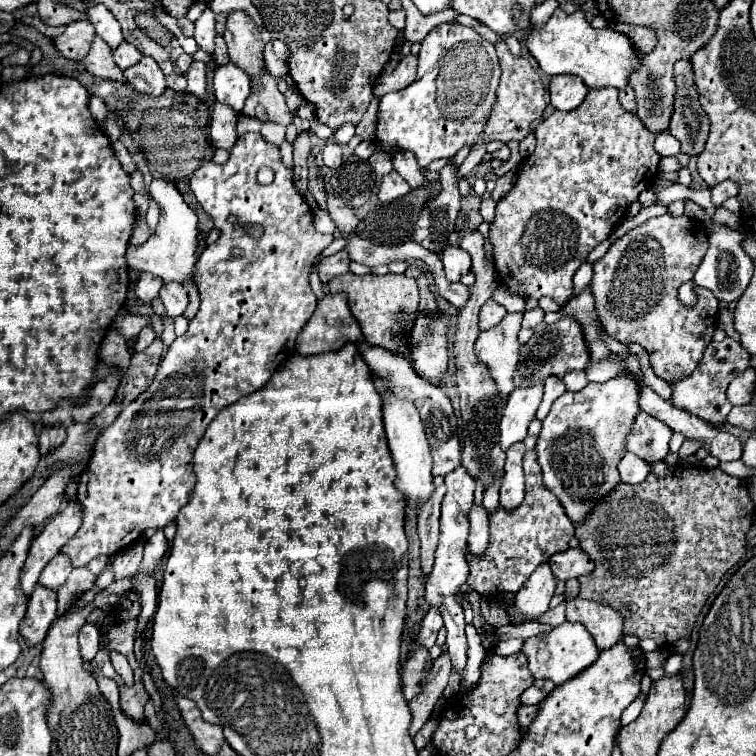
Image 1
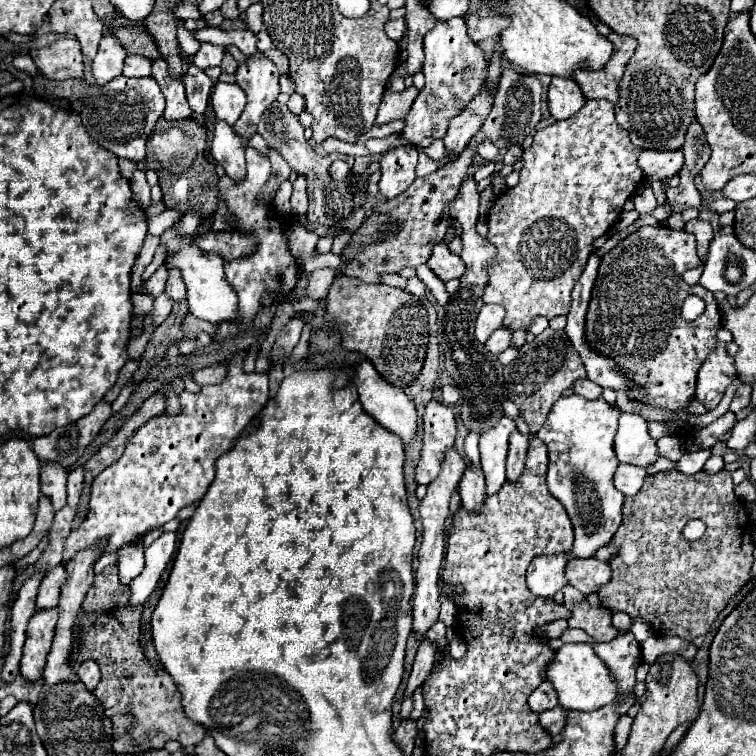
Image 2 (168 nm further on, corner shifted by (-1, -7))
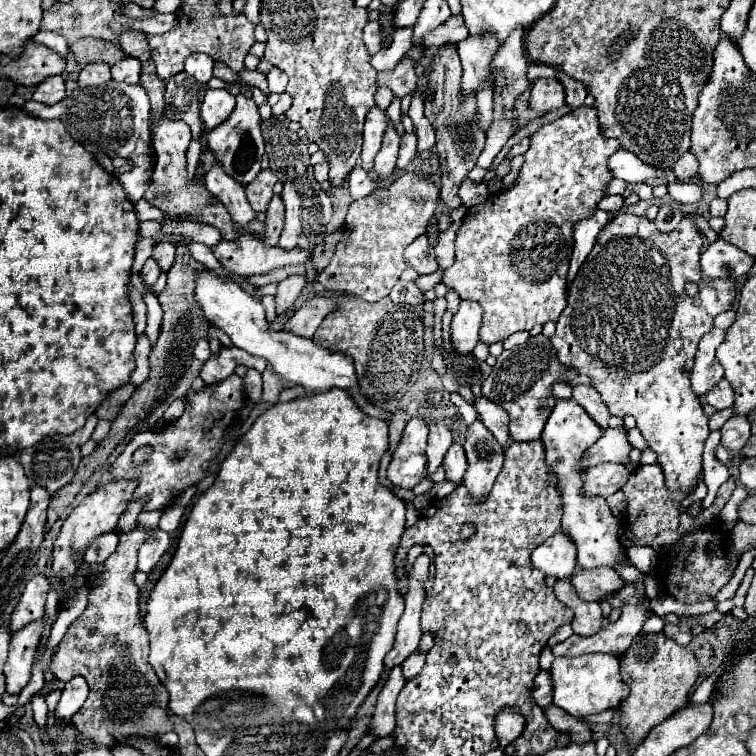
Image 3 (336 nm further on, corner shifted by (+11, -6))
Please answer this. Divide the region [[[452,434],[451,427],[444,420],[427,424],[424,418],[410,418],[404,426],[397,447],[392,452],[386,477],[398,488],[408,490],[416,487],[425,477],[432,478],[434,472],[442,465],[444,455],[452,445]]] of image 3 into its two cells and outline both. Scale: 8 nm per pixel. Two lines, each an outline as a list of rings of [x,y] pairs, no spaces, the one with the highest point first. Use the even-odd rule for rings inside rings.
[[[410,418],[405,424],[386,473],[386,477],[398,488],[413,489],[428,475],[428,435],[429,424],[424,418]]]
[[[444,420],[429,424],[426,448],[426,455],[428,457],[427,478],[432,478],[434,472],[442,465],[444,455],[446,455],[453,442],[452,434],[451,427]]]

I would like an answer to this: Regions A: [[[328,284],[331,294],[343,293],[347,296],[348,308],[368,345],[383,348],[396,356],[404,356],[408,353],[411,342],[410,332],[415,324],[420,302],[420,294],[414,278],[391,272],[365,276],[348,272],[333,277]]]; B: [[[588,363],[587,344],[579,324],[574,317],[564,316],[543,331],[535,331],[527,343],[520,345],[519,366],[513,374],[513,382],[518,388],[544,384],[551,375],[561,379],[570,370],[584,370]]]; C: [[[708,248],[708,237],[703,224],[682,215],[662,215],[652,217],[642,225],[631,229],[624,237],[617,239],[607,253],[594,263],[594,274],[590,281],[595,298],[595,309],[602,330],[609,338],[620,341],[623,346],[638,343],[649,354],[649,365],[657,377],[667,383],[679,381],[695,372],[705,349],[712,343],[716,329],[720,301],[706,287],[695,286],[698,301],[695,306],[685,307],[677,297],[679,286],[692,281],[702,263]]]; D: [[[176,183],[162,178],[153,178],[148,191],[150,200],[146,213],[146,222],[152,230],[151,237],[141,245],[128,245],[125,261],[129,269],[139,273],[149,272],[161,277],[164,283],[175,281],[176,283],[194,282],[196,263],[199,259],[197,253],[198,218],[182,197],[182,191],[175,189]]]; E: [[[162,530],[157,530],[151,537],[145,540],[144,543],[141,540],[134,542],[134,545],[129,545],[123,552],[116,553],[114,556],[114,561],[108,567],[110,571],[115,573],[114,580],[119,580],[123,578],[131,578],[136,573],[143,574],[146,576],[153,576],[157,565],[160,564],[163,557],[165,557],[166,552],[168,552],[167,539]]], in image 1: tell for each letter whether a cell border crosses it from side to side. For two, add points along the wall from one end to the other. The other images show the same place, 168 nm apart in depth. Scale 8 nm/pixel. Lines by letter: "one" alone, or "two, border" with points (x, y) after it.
A: one
B: one
C: one
D: two, border (150, 198), (158, 204), (159, 208), (158, 219), (153, 231)
E: two, border (144, 543), (142, 559), (138, 564), (137, 572)

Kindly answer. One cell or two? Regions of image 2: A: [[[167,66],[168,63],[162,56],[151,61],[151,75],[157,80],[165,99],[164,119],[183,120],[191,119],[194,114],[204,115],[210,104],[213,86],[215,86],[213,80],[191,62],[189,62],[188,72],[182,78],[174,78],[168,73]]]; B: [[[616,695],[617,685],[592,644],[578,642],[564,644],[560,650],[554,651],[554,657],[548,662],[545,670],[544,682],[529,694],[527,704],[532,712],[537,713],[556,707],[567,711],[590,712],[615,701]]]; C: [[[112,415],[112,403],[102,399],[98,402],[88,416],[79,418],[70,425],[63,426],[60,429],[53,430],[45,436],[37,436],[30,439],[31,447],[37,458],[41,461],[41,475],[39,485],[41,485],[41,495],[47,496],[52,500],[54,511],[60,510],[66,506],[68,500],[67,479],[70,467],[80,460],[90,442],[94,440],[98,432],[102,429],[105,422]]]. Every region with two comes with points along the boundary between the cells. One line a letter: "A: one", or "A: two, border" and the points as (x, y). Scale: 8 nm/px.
A: two, border (182, 78), (185, 98), (193, 114)
B: two, border (545, 678), (556, 692), (559, 706)
C: two, border (41, 461), (57, 462), (65, 470)

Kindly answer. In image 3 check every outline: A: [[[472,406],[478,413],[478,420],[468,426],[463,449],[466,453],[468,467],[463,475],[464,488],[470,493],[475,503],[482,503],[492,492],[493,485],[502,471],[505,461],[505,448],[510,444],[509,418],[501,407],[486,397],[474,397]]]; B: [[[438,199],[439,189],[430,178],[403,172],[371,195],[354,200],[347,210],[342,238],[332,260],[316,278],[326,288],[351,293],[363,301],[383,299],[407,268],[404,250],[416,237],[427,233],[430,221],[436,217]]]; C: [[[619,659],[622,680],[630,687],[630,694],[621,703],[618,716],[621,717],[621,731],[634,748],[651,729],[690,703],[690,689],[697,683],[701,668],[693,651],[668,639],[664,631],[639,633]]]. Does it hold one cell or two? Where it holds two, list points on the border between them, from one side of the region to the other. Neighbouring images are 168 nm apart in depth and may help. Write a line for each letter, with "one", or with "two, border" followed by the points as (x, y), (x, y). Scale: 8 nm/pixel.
A: two, border (478, 420), (491, 434), (504, 448)
B: one
C: one

